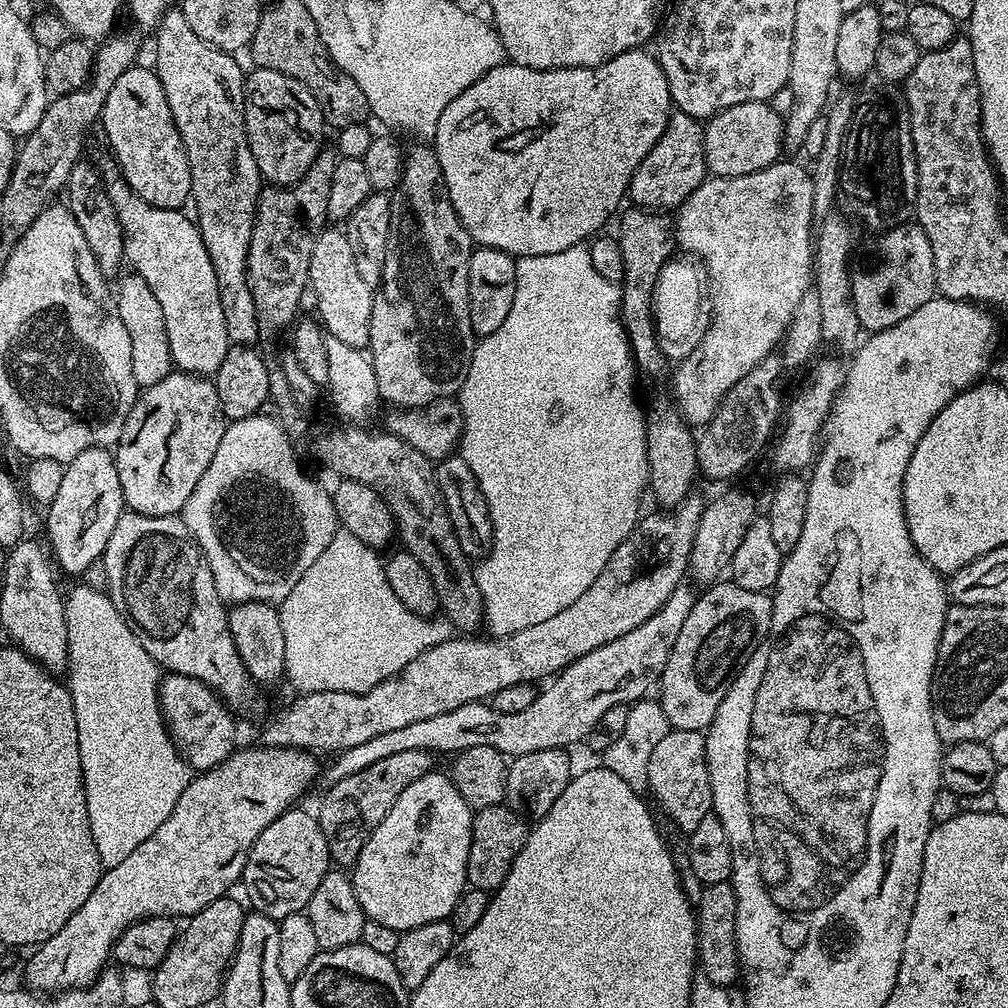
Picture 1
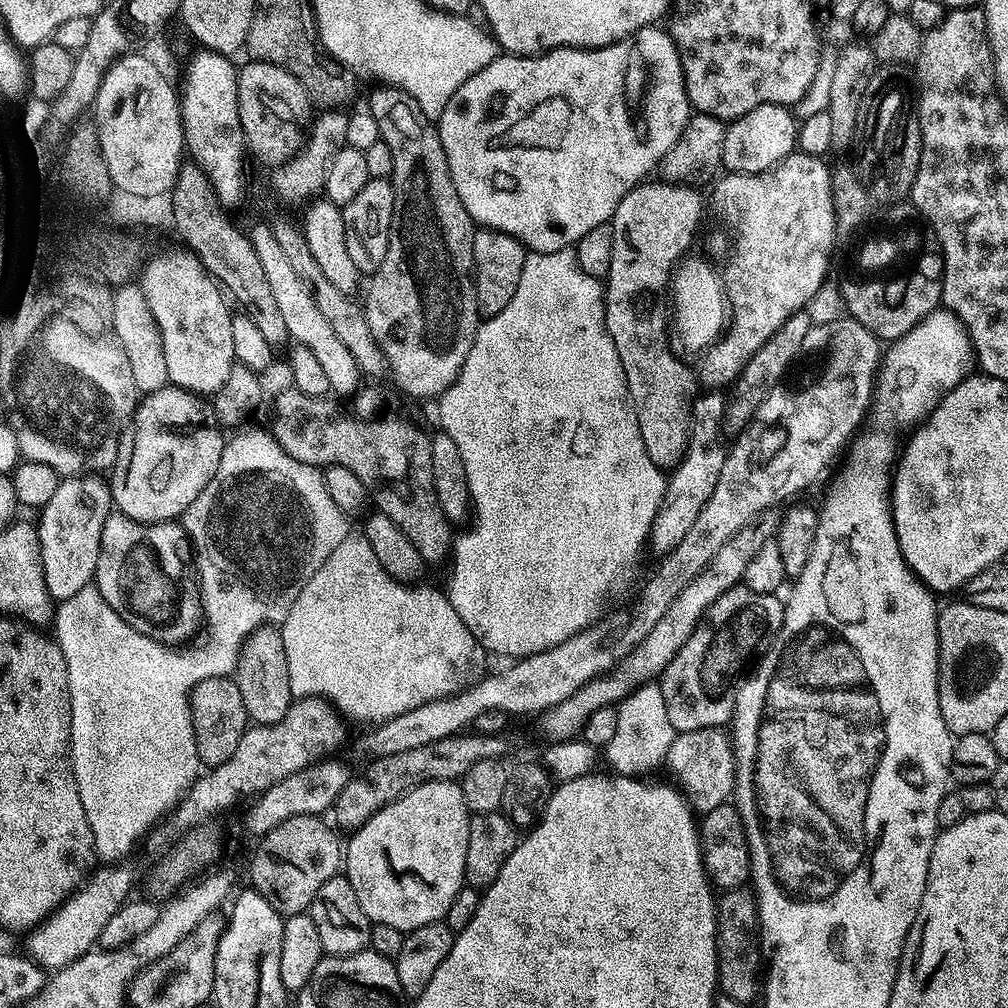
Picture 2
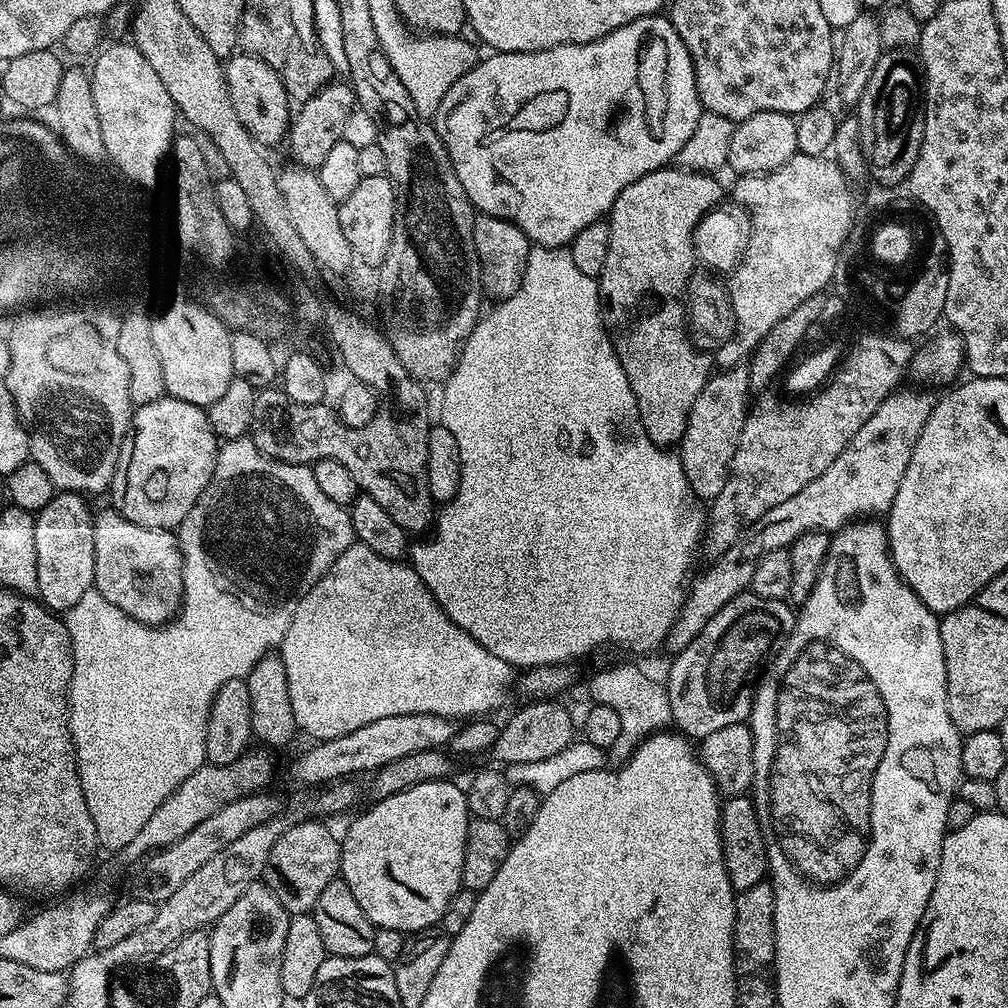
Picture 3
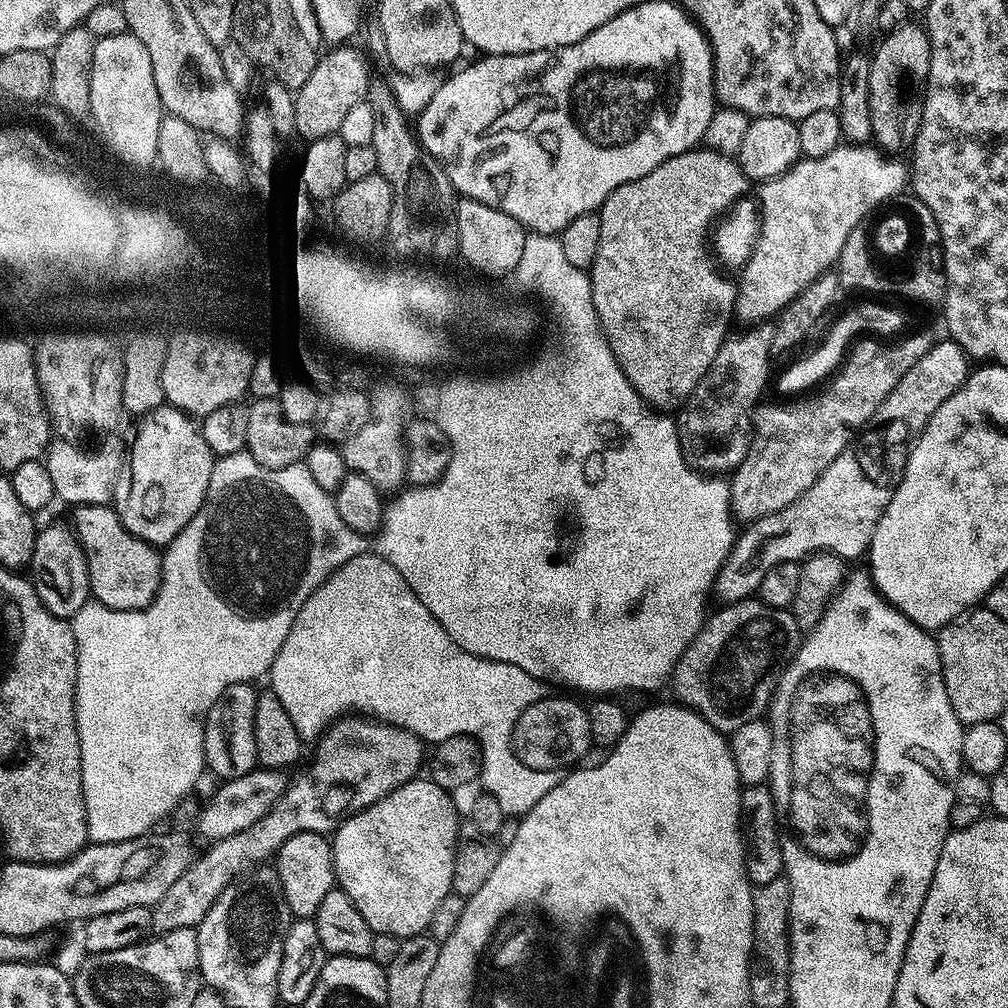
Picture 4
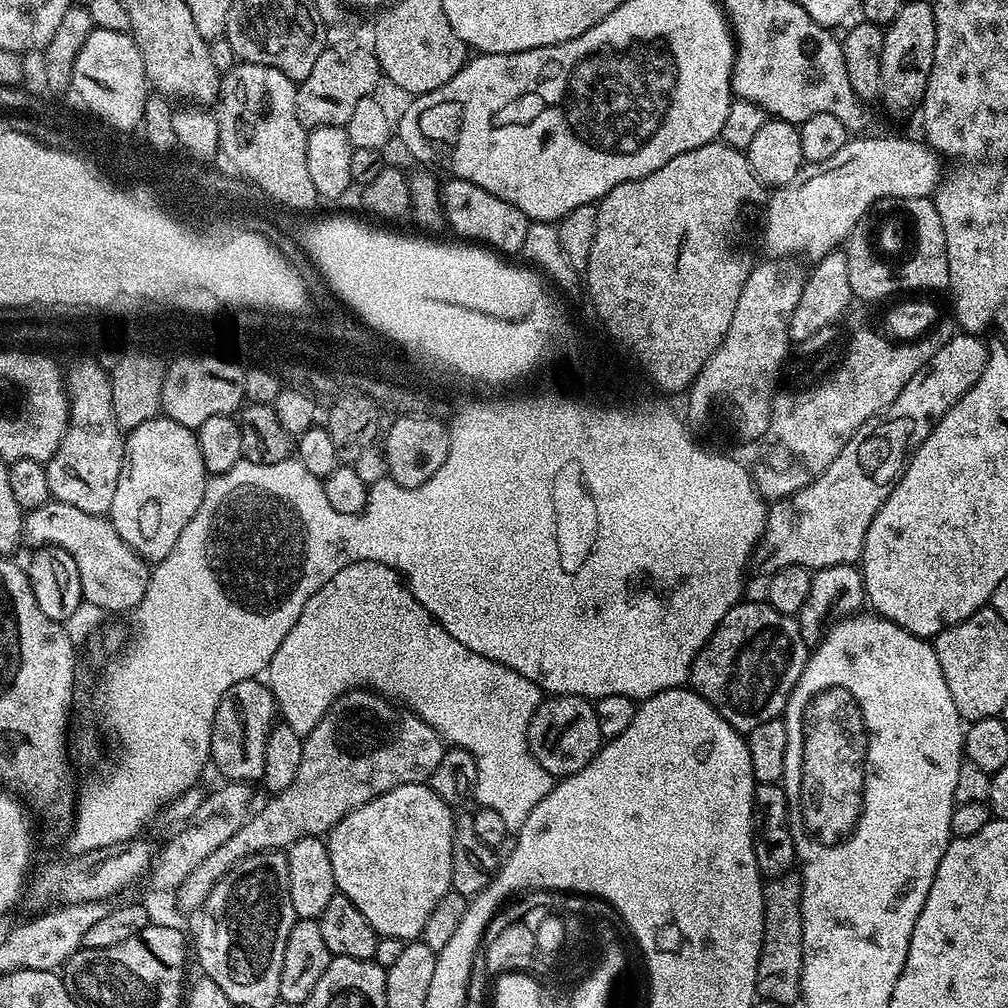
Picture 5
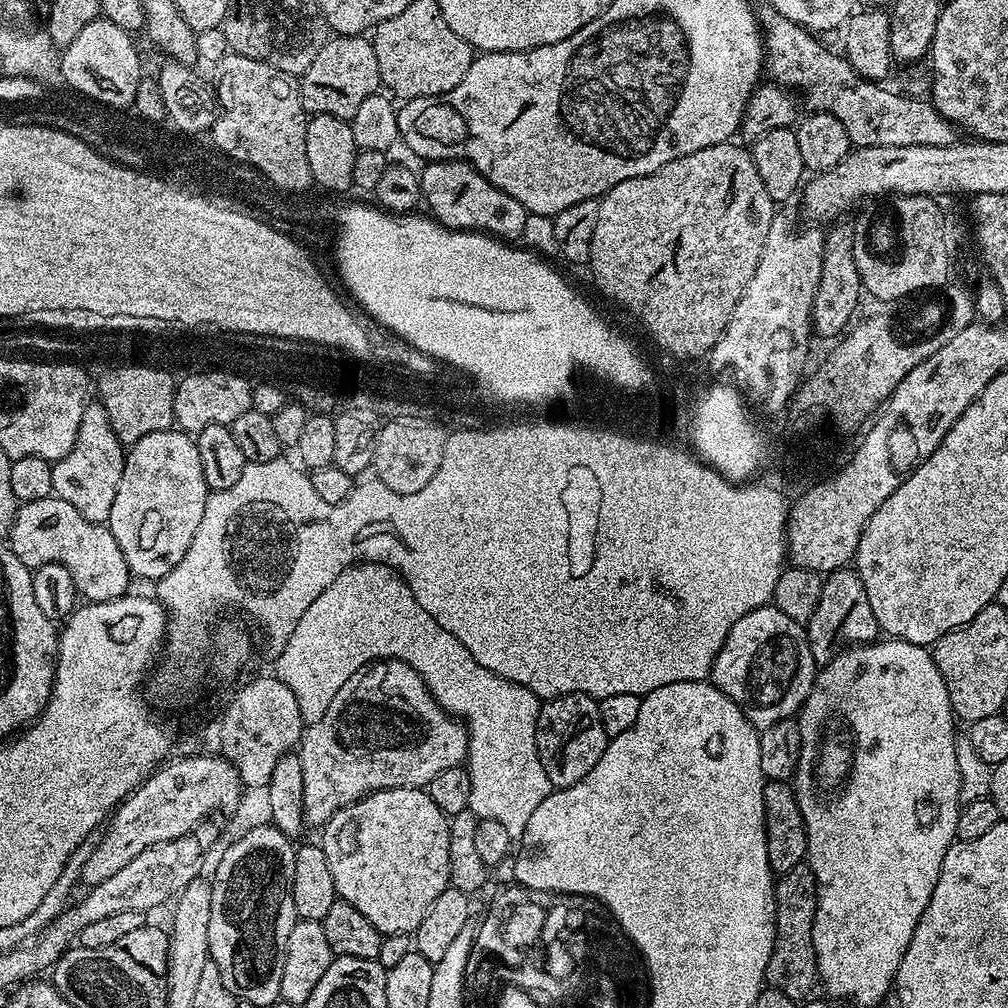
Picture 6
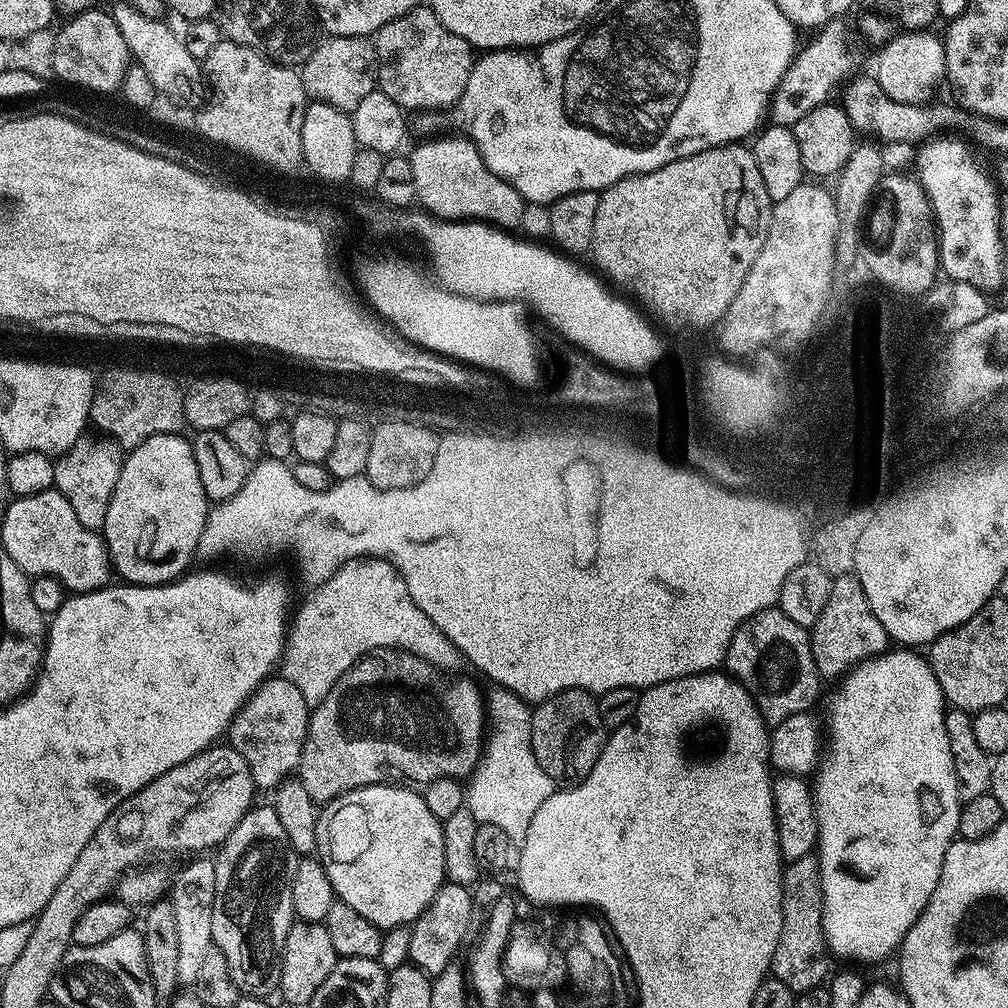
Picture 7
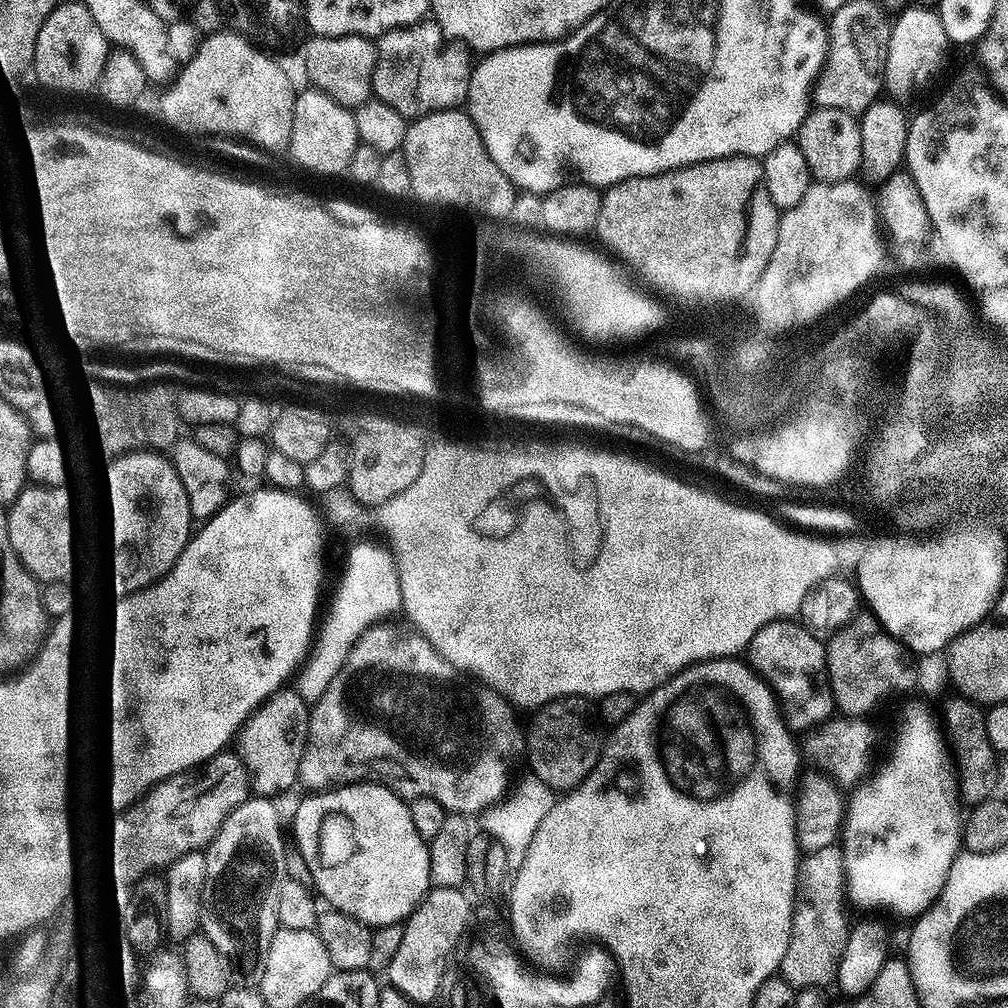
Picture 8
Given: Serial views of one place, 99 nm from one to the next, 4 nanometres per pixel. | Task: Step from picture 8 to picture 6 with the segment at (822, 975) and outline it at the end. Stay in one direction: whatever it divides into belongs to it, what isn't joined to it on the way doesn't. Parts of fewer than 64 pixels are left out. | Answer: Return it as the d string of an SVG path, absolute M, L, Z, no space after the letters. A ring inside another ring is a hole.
M807 863L799 864L783 873L776 880L776 933L774 946L770 954L770 962L766 962L764 979L767 987L786 994L786 998L803 1002L813 995L812 987L817 987L818 973L816 971L816 951L812 945L812 927L816 921L816 879Z

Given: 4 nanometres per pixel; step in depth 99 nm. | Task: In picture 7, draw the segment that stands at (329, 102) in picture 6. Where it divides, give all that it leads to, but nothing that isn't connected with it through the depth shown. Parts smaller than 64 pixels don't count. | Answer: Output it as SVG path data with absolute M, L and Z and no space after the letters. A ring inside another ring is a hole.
M329 35L324 39L317 43L310 58L299 69L300 80L313 101L341 108L350 114L358 102L366 98L366 94L377 91L376 45L371 39L362 36Z

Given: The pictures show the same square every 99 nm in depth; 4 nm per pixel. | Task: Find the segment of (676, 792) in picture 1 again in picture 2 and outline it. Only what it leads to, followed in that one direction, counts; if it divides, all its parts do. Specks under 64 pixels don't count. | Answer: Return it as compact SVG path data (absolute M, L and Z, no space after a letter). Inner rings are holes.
M703 728L677 734L668 750L666 768L672 771L679 791L696 814L722 806L733 795L736 786L736 756L724 728Z

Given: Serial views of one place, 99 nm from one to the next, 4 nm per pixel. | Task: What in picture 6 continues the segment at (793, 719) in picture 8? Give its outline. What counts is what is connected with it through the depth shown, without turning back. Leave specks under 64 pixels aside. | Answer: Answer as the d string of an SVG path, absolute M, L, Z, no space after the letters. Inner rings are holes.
M765 606L742 614L712 663L710 682L742 710L758 730L799 713L818 675L816 659L810 654L805 625L786 618L775 606Z

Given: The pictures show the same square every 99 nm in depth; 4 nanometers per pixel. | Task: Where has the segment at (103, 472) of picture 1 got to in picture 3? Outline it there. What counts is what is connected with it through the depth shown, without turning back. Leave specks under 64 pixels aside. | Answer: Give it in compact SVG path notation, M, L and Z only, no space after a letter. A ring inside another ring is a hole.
M79 492L57 494L37 513L34 542L38 555L38 588L41 603L49 611L62 614L71 609L82 595L93 589L94 534L92 510Z

